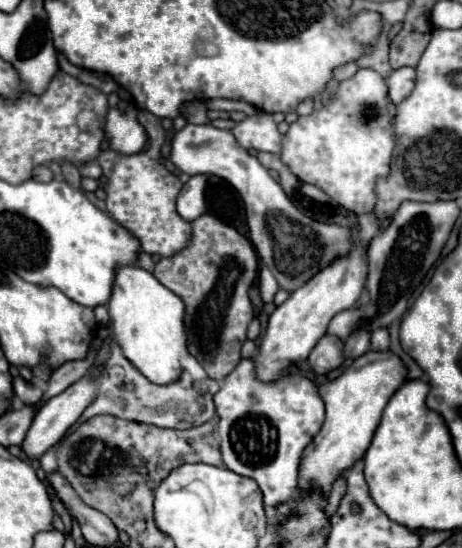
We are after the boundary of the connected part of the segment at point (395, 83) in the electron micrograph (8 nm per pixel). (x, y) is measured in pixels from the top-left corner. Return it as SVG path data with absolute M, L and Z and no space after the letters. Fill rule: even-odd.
M401 67L401 69L393 71L387 79L387 87L389 87L391 101L395 105L401 103L415 89L415 69L413 67Z

